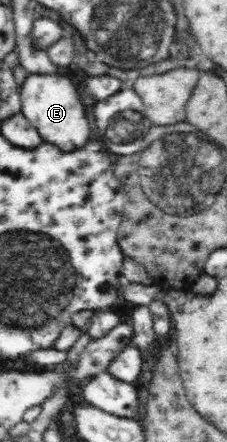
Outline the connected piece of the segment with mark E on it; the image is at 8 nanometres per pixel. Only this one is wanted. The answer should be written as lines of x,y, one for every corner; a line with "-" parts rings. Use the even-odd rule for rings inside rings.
31,74
20,89
20,111
38,130
44,142
53,144
63,152
81,151
89,144
92,139
90,121
86,119
86,111
76,87
66,77
55,74

